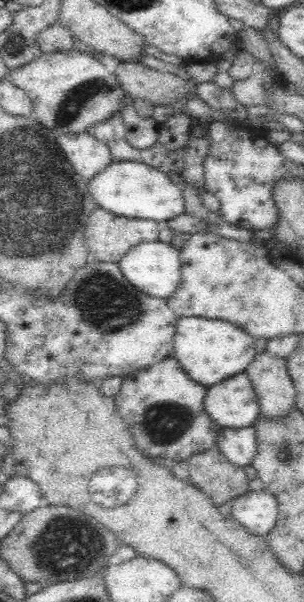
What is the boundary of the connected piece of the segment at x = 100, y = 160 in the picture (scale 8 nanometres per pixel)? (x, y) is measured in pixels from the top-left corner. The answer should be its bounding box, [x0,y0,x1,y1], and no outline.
[56,132,113,181]

